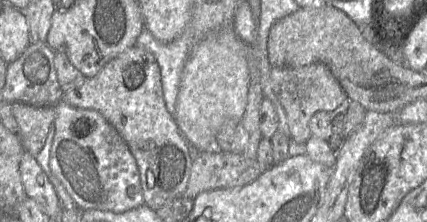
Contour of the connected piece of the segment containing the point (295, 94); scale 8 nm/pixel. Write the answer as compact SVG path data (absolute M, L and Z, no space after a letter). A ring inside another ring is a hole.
M323 63L301 67L272 67L270 79L272 89L286 112L290 140L297 143L305 144L311 137L309 122L316 112L331 112L347 98L339 81Z

